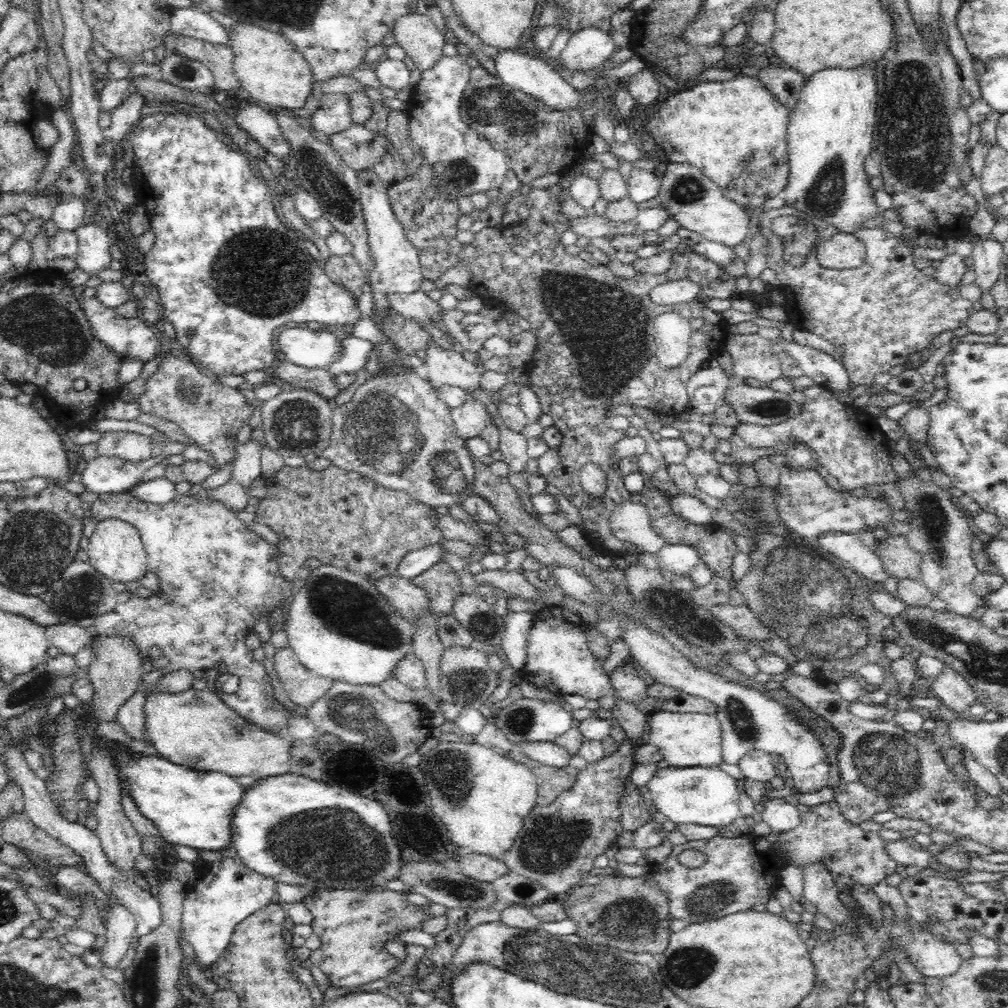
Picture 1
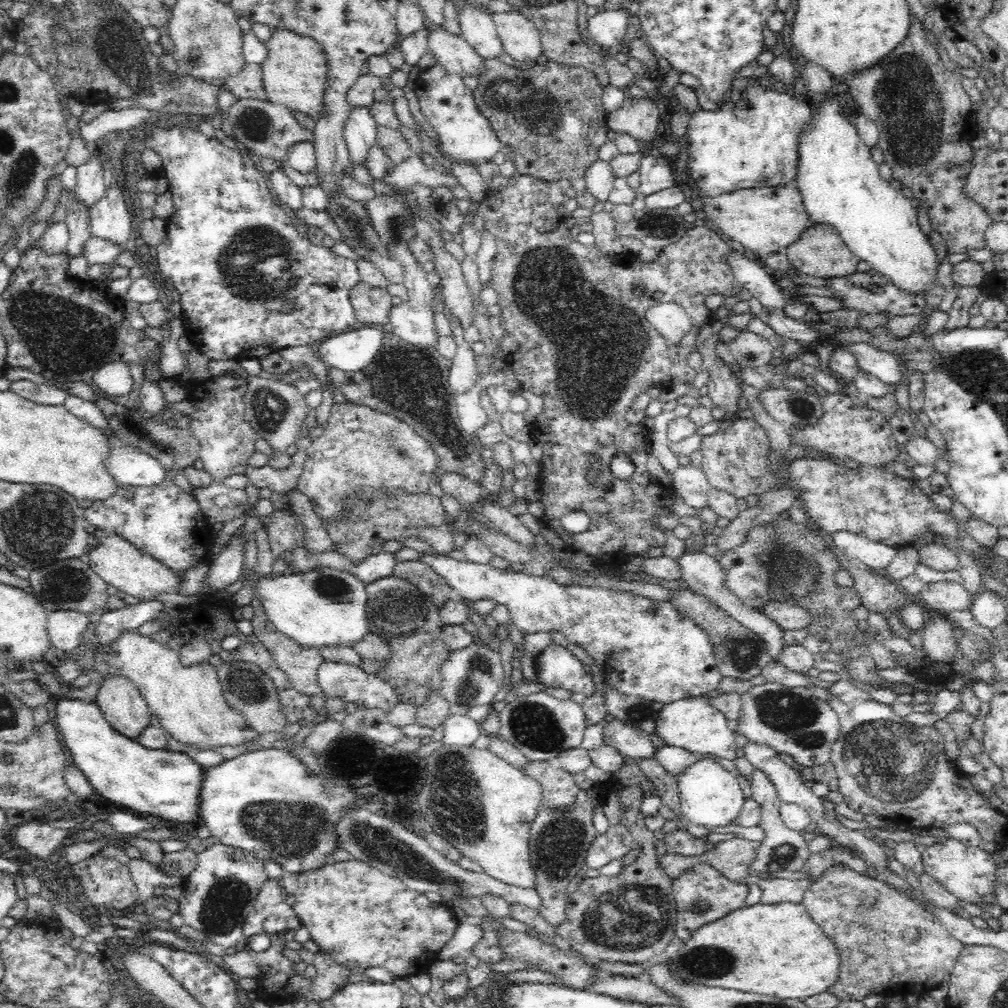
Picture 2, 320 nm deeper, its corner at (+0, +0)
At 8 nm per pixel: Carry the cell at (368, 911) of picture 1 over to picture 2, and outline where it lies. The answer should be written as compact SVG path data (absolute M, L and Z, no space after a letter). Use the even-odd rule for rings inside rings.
M361 861L339 862L338 864L332 864L324 869L312 872L304 872L303 875L298 876L298 890L295 893L295 904L293 910L296 912L301 924L308 929L311 939L319 946L319 950L336 962L341 967L353 968L362 967L368 969L372 967L382 967L388 972L396 975L398 978L408 978L412 975L419 975L426 973L432 963L436 961L436 954L442 950L442 946L452 938L456 927L459 925L459 921L456 919L453 913L452 907L447 904L432 903L426 897L426 894L421 894L416 890L410 889L405 886L402 881L394 876L386 876L384 872L374 869Z

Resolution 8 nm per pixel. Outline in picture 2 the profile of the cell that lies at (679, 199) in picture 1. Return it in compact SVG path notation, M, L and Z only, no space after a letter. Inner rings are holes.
M794 181L783 187L736 189L719 193L716 198L706 196L702 212L708 220L716 222L718 232L736 240L738 245L744 246L745 252L762 261L772 252L783 251L800 238L804 230L814 225L805 214L804 203Z

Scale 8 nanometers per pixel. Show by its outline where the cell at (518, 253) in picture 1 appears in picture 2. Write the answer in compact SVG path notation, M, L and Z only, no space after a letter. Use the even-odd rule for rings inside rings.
M516 174L508 179L507 185L502 190L499 190L498 192L490 190L490 192L479 202L477 214L482 218L485 228L494 235L497 246L497 252L490 261L491 275L489 278L489 286L498 293L498 306L501 308L500 326L504 332L511 334L516 342L518 342L518 350L508 356L508 365L512 371L514 371L516 379L520 381L520 388L522 390L531 391L535 395L542 397L544 400L544 408L542 412L538 414L535 421L539 425L538 428L542 431L541 437L538 439L538 441L542 443L543 447L543 456L540 460L542 472L539 475L539 483L537 486L539 487L540 494L539 502L544 505L544 515L542 517L543 523L545 523L548 528L552 528L560 534L564 540L564 550L582 552L593 558L604 558L605 562L609 563L612 562L612 560L618 560L618 556L620 556L620 554L622 554L622 556L624 556L624 554L626 554L626 556L645 556L647 554L646 552L648 552L650 548L654 548L654 546L663 546L667 536L665 535L664 530L656 526L656 522L658 516L673 513L670 509L670 506L672 506L670 498L674 494L673 488L652 483L652 481L650 481L651 477L646 469L648 454L652 451L649 434L641 423L628 424L628 420L626 420L625 416L631 409L636 398L640 394L648 391L650 388L661 389L665 394L665 397L667 397L675 386L679 384L686 386L695 380L697 372L688 365L688 356L692 352L696 351L695 342L700 327L705 322L712 319L712 317L710 317L710 309L706 307L704 299L710 294L722 294L724 297L732 296L738 294L738 292L742 290L743 286L742 283L739 283L738 280L734 278L734 273L732 273L732 269L730 269L730 263L726 261L726 256L730 254L730 252L735 252L738 248L733 246L729 241L725 241L723 236L718 235L717 232L708 228L707 224L703 226L690 225L686 234L680 238L678 242L674 242L674 244L670 244L661 250L658 258L652 262L644 262L638 258L636 253L634 253L633 255L636 257L633 257L632 260L630 258L630 260L626 260L624 263L616 263L610 259L609 256L615 253L611 252L610 254L603 254L598 248L587 248L577 241L576 237L572 237L570 229L566 227L566 219L560 217L556 212L556 208L559 204L566 202L566 200L570 200L570 198L575 198L577 195L577 190L572 186L572 183L568 179L558 179L554 182L546 182L545 180L538 179L534 176ZM635 286L640 286L645 290L643 296L635 298ZM658 290L663 292L663 297L660 300L653 299L652 294L654 294L654 292L658 292ZM660 302L671 302L682 307L688 313L688 316L690 316L690 320L692 321L691 329L682 337L682 340L680 340L677 345L668 345L668 343L666 343L666 339L660 335L660 332L658 332L654 328L654 325L652 325L652 323L646 318L648 309L652 308L652 306L656 306ZM552 434L558 434L558 436L564 436L564 438L578 438L578 440L542 439L544 436L552 436ZM605 447L614 448L618 453L626 453L626 455L634 461L634 474L632 474L628 480L625 478L622 478L622 480L616 480L616 477L612 476L612 478L610 478L610 480L612 480L612 486L610 486L610 488L604 488L603 490L602 488L588 485L585 471L589 464L589 461L586 460L586 456L598 454L598 452ZM604 494L616 494L616 500L606 500L605 502ZM575 511L581 511L587 514L590 518L589 528L578 534L570 534L561 526L561 519L562 516Z

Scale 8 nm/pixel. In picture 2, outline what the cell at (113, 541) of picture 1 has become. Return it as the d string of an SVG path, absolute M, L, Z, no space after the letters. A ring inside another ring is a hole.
M109 533L89 553L89 565L109 585L126 592L130 601L150 600L160 594L170 594L176 588L176 575L151 554L142 552L124 537Z

